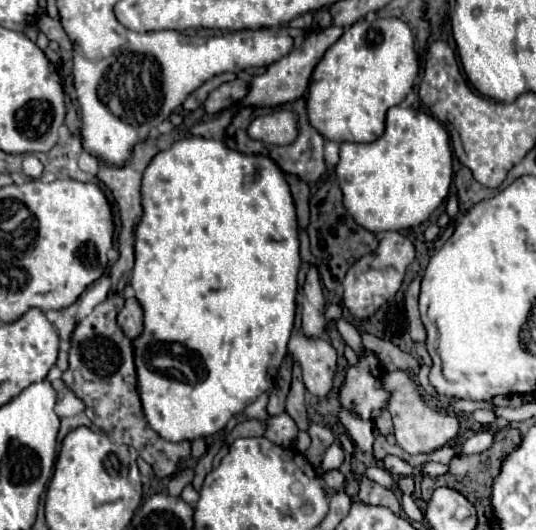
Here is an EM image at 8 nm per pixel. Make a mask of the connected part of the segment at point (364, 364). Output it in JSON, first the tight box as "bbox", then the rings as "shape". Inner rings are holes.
{"bbox":[339,353,389,419],"shape":[[[373,353],[359,359],[357,367],[347,369],[347,377],[339,401],[361,419],[377,419],[389,401],[389,393],[381,387],[381,367]]]}

